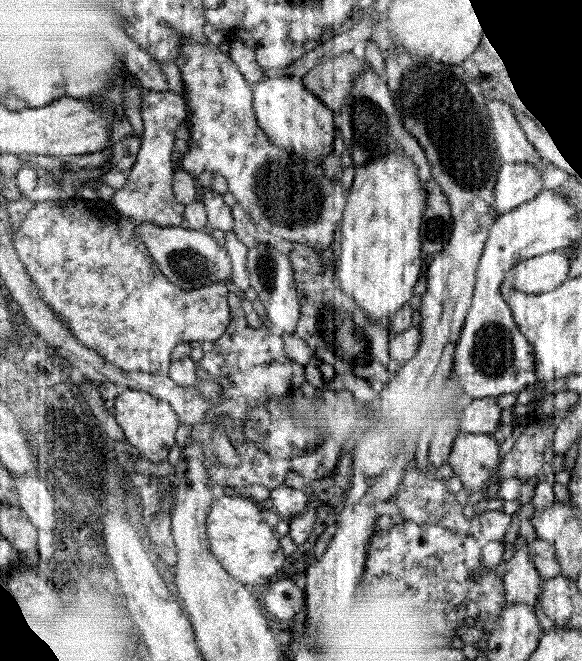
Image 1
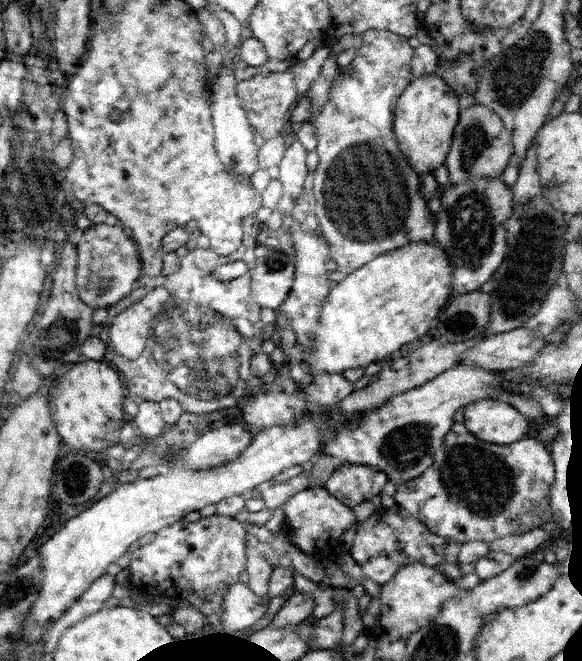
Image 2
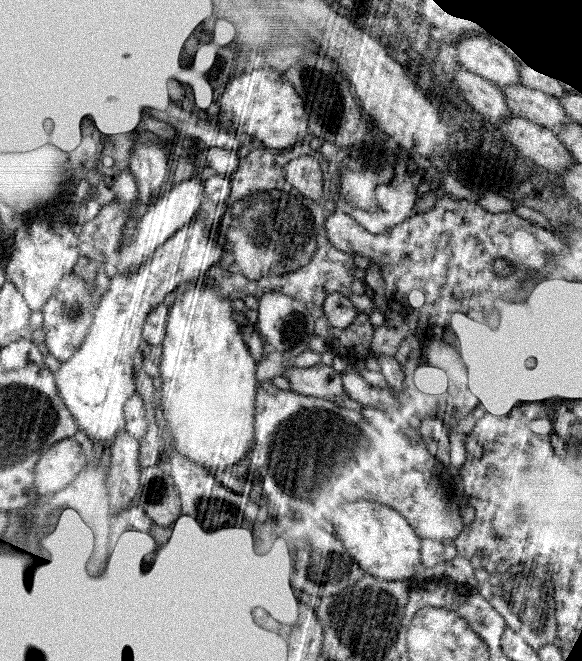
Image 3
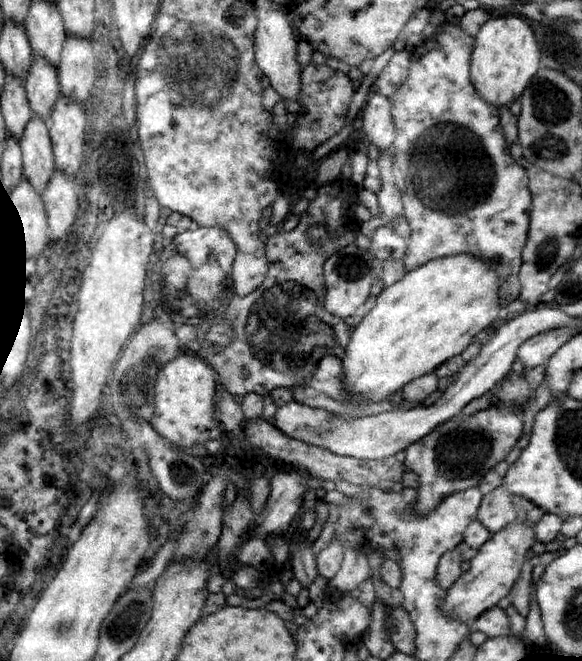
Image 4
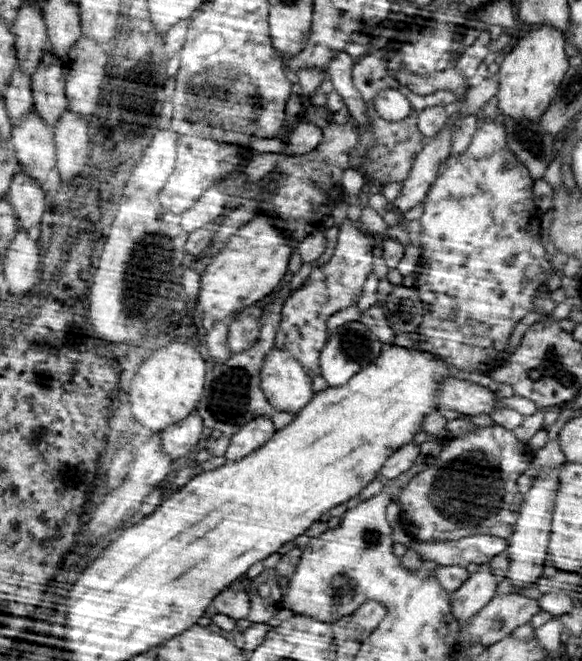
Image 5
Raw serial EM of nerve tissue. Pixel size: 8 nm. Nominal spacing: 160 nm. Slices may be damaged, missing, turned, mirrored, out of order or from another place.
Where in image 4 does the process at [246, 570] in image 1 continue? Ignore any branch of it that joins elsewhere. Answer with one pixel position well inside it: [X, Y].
[185, 394]

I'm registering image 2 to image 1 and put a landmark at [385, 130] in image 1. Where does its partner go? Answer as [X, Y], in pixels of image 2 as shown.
[476, 213]

